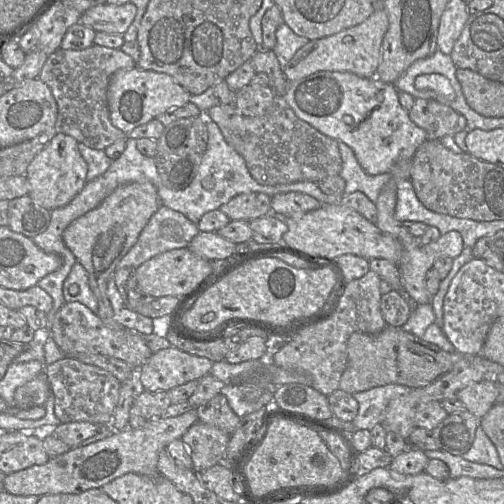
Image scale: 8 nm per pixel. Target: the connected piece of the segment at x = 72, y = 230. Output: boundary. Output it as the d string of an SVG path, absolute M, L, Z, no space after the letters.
M124 184L115 189L98 207L74 220L63 232L65 245L87 271L89 286L98 302L98 316L104 325L111 329L123 328L123 325L114 320L114 310L107 296L107 282L161 205L153 184Z

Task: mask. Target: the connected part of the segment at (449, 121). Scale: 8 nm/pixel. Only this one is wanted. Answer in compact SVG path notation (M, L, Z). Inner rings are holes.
M416 98L410 119L427 133L428 139L442 139L467 128L466 118L449 106L433 99Z

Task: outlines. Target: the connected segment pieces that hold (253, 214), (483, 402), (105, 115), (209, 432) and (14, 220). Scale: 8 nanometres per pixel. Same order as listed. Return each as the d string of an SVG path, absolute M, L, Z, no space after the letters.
M265 193L239 194L219 207L230 220L251 221L271 214L271 197Z
M485 378L459 390L456 398L465 405L466 410L481 419L497 402L498 394L496 382L492 378Z
M95 44L82 50L58 48L50 54L38 79L50 88L57 103L58 114L54 131L69 135L96 150L104 150L119 139L126 139L127 134L114 127L110 121L108 85L117 70L134 67L132 57L121 49Z
M197 422L182 436L193 462L193 470L200 473L218 463L224 463L224 452L230 435L219 428Z
M29 195L9 200L9 228L29 238L33 238L47 229L50 215L51 211L37 204Z

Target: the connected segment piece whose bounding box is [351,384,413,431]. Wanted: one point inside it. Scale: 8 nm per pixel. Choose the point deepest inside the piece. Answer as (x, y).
(372, 403)

